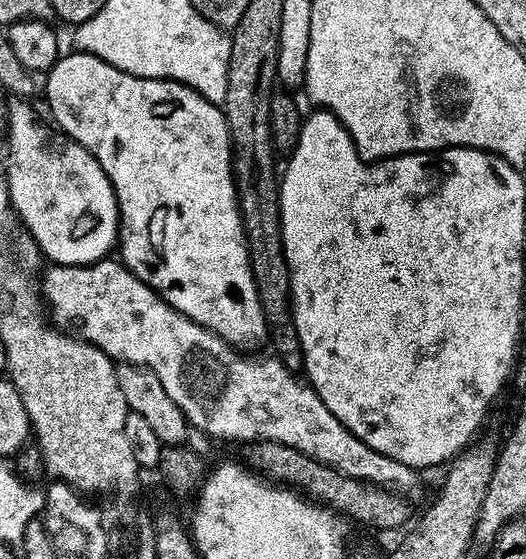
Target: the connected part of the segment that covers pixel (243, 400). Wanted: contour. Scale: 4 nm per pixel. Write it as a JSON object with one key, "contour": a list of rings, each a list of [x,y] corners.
{"contour":[[[118,258],[100,259],[98,263],[89,263],[85,267],[48,266],[41,275],[41,295],[46,306],[47,303],[51,306],[51,315],[56,319],[56,324],[76,323],[79,326],[78,334],[97,349],[104,351],[112,361],[135,363],[138,367],[148,367],[150,371],[157,373],[161,385],[165,385],[165,393],[173,397],[173,401],[183,410],[184,417],[194,430],[196,427],[215,439],[268,439],[274,443],[284,443],[313,457],[326,467],[340,471],[342,475],[375,483],[389,491],[402,492],[403,486],[413,475],[412,468],[393,457],[377,453],[377,449],[369,449],[365,441],[361,441],[345,425],[341,425],[341,421],[337,421],[337,417],[329,413],[321,397],[310,385],[302,382],[299,384],[295,380],[296,376],[288,371],[282,358],[246,359],[242,350],[236,349],[219,335],[214,335],[209,329],[197,325],[180,311],[170,307],[157,292],[146,287],[128,267],[124,267]]]}

